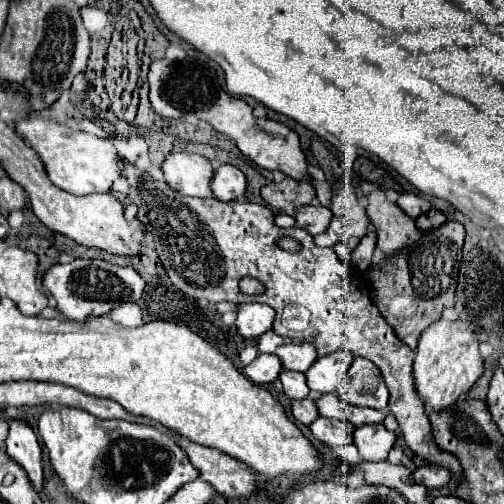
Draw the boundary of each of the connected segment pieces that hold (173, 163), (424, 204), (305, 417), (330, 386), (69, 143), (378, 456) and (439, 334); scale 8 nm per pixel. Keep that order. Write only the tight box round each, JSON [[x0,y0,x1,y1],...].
[[163,152,213,198],[397,192,431,218],[291,398,319,426],[305,352,353,394],[13,118,121,194],[353,424,395,462],[413,320,483,412]]

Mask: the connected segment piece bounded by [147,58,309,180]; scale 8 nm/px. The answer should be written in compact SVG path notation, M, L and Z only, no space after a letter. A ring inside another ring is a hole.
M167 58L153 60L149 68L149 102L153 110L163 118L185 118L193 114L199 120L209 122L217 132L235 140L243 156L251 158L265 170L279 170L291 178L307 178L307 162L299 148L299 136L281 122L269 118L257 118L247 102L229 96L215 76L199 62L169 62Z

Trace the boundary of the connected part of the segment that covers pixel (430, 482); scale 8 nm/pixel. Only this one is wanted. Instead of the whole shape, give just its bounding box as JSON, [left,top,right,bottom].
[413,466,451,488]

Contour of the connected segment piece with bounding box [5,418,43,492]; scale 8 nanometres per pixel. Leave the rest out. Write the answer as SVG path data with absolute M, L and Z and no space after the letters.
M19 418L9 420L9 434L5 440L7 454L19 462L27 474L33 486L37 486L37 492L41 492L43 482L43 464L41 464L41 446L37 442L37 436L33 428Z

